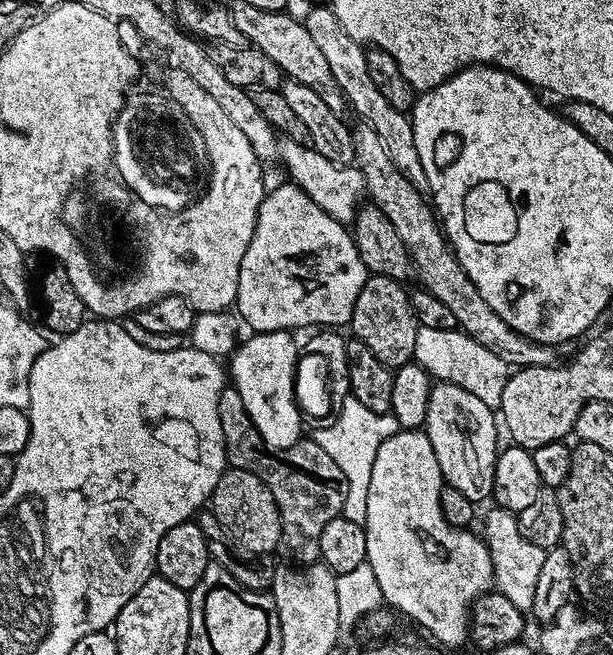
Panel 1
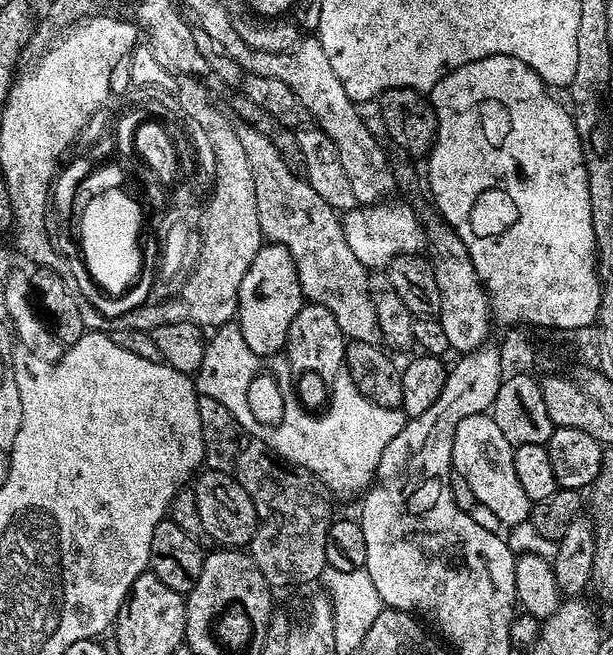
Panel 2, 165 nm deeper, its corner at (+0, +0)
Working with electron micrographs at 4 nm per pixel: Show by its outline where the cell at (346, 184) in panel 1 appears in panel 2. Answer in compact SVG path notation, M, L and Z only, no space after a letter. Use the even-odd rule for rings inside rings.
M366 204L349 208L343 213L342 223L346 234L346 243L354 258L362 262L369 270L380 270L399 256L414 256L423 253L426 248L426 228L416 217L416 212L408 204Z

